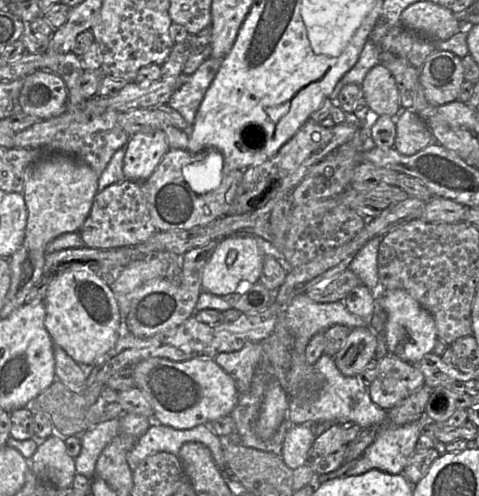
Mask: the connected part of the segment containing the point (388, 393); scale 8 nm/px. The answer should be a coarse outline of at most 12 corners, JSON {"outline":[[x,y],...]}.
{"outline":[[387,354],[368,391],[388,411],[424,384],[416,366]]}

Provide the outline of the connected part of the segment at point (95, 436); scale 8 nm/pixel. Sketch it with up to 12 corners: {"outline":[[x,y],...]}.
{"outline":[[119,419],[80,435],[77,474],[89,480],[104,448],[118,434]]}

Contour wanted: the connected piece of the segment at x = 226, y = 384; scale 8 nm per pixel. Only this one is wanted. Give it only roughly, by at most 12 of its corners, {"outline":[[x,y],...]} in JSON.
{"outline":[[210,357],[132,368],[153,423],[191,429],[230,415],[234,380]]}

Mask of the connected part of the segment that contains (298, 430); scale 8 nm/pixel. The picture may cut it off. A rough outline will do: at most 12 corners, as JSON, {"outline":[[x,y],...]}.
{"outline":[[314,424],[291,425],[282,458],[296,469],[307,463]]}

